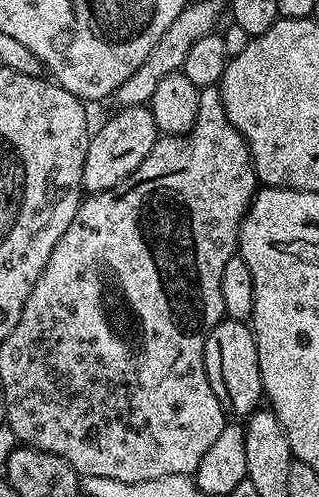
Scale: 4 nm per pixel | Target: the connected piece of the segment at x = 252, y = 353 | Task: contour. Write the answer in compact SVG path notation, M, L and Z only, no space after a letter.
M223 319L206 336L204 347L208 383L224 398L229 412L245 419L259 408L258 400L263 400L260 359L256 351L253 328L246 321Z

